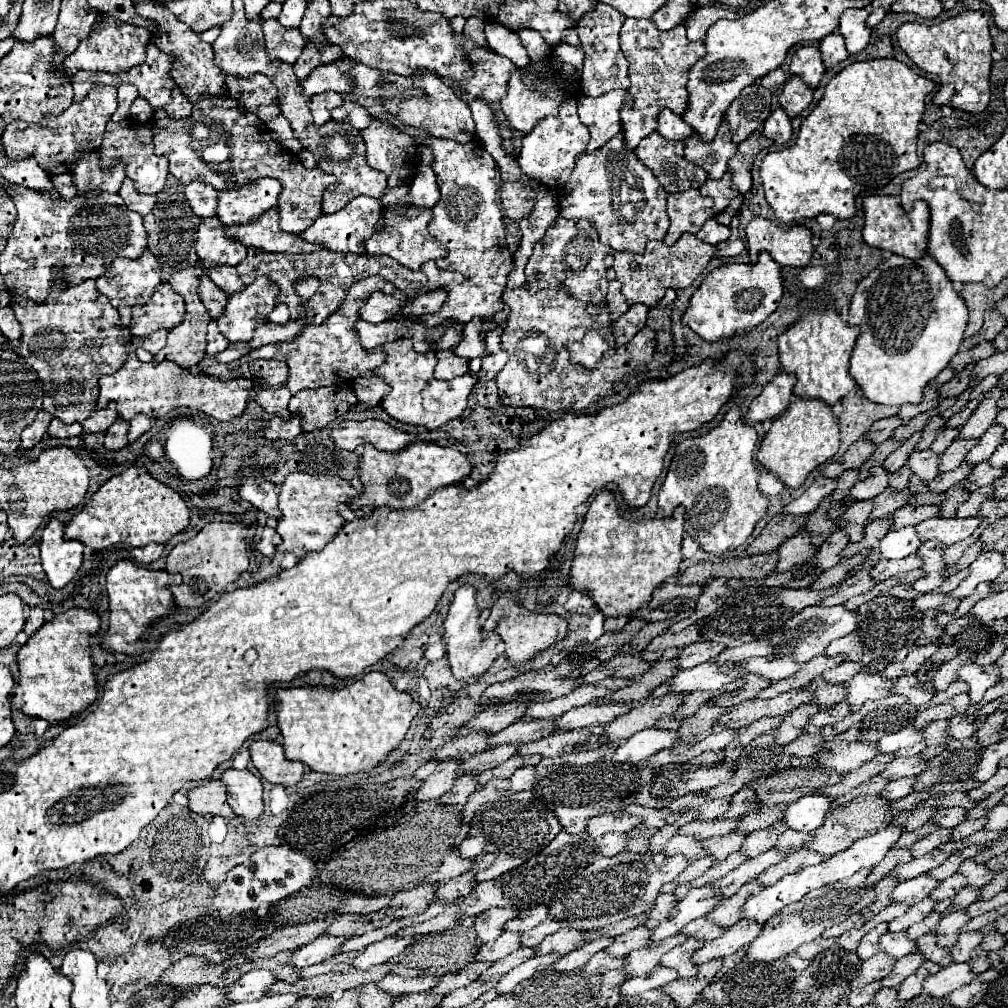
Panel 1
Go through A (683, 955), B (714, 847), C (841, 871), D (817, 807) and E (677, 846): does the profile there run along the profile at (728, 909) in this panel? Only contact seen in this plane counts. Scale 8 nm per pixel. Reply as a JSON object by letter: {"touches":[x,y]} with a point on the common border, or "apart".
{"A":"apart","B":"apart","C":{"touches":[748,898]},"D":"apart","E":"apart"}

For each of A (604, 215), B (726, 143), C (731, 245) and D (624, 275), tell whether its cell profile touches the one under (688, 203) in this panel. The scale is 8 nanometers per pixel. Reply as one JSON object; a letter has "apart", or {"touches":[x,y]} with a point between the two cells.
{"A":{"touches":[667,216]},"B":"apart","C":"apart","D":{"touches":[677,239]}}

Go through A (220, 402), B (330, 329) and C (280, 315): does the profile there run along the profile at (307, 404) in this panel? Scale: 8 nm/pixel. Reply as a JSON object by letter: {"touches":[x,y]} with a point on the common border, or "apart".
{"A":"apart","B":{"touches":[323,386]},"C":"apart"}

